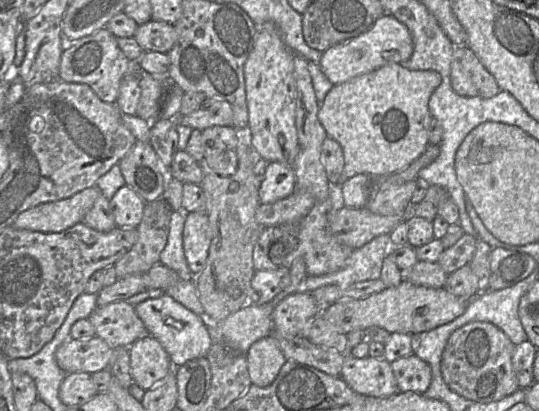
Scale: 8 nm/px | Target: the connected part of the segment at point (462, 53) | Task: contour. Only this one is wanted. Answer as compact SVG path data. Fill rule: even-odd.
M468 46L454 47L450 84L452 90L463 97L491 98L501 90L492 74Z

